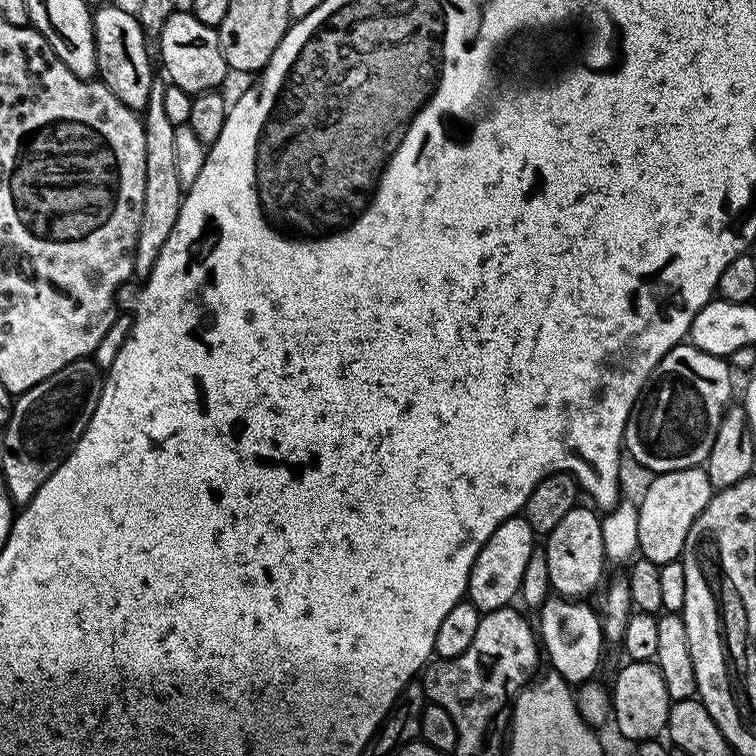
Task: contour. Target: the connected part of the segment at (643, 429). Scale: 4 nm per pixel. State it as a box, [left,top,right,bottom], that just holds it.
[624,342,734,474]

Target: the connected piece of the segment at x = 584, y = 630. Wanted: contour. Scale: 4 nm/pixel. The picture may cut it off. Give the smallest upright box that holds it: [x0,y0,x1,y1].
[538,594,606,686]

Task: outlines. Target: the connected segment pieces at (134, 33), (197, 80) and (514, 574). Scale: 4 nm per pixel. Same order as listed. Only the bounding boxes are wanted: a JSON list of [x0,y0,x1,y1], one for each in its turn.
[[92,4,154,114],[158,10,230,94],[466,514,534,614]]

